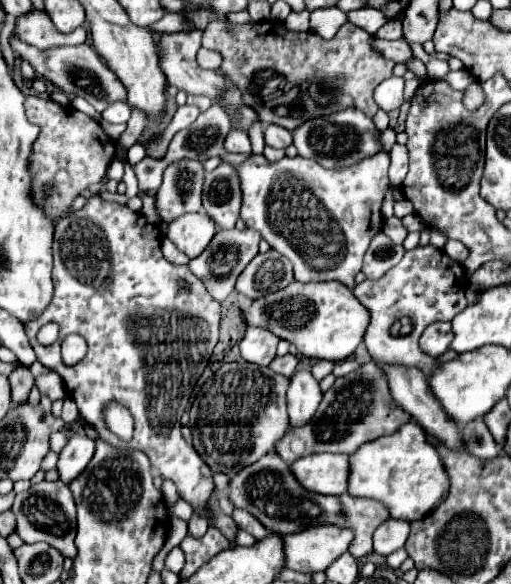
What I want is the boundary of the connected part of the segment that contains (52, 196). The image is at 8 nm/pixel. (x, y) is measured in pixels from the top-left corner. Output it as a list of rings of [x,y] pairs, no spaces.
[[[26,97],[26,117],[40,125],[40,135],[30,157],[30,171],[34,171],[32,193],[56,221],[68,213],[70,203],[80,195],[80,191],[94,181],[102,181],[116,155],[116,143],[102,131],[98,121],[74,107],[60,107],[48,97]]]

